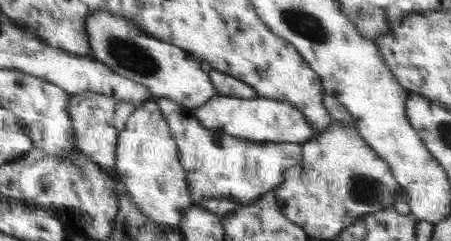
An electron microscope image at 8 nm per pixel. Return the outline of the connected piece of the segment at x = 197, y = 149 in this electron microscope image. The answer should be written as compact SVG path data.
M158 97L158 104L178 147L180 163L186 171L190 199L232 198L242 204L255 202L264 193L283 183L287 169L302 161L302 145L290 142L255 142L208 129L196 119L193 111L172 99Z

